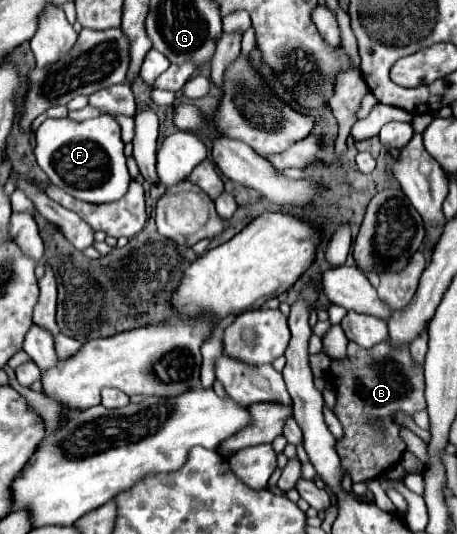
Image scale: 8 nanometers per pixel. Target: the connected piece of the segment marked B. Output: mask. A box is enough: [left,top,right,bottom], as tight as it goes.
[328,340,426,482]

